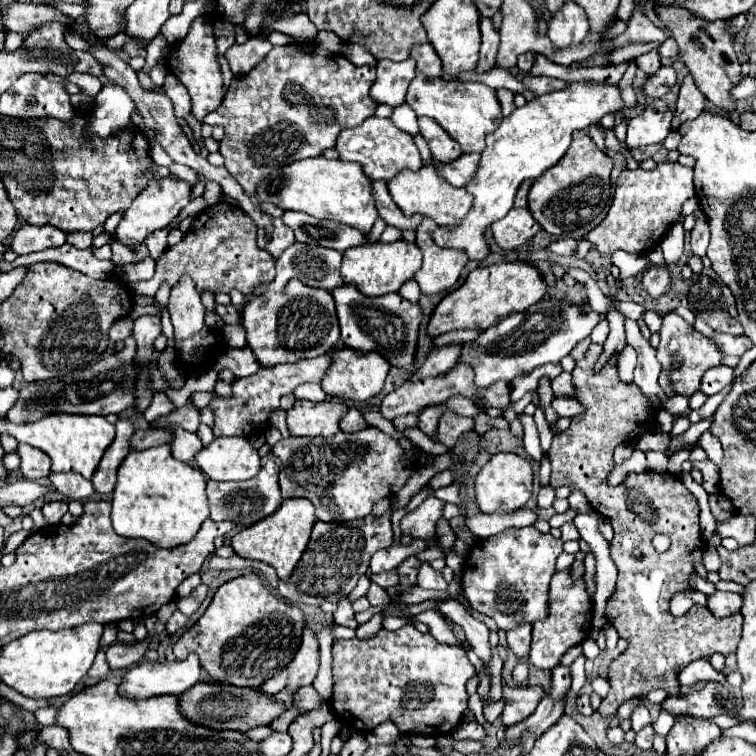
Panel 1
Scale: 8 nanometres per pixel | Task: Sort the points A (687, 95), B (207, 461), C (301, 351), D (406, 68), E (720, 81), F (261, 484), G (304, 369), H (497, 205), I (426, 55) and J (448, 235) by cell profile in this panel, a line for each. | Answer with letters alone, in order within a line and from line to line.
A
B
C
D
E
F
G
H J
I

